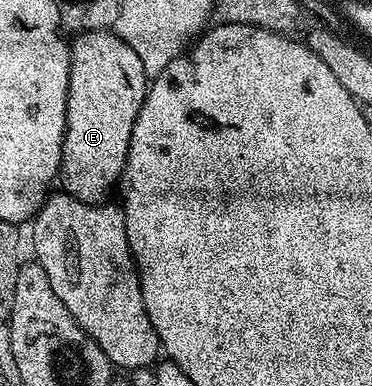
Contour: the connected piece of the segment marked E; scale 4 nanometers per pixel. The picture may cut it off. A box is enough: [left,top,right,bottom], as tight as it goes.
[59,30,150,204]

